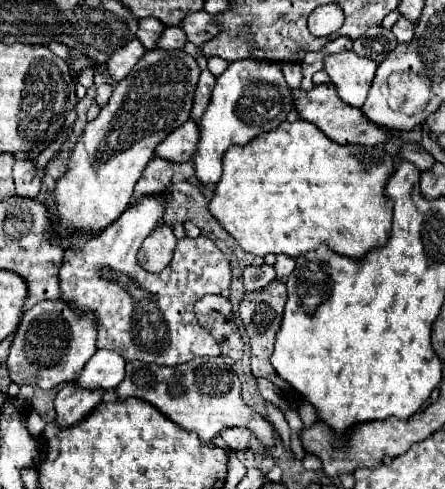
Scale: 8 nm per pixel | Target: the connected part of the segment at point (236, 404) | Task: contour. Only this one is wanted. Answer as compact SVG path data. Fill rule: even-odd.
M195 358L191 362L179 364L175 368L171 366L157 366L157 364L145 364L145 362L129 362L127 364L127 376L125 380L117 386L119 398L141 398L147 400L149 404L153 404L157 410L161 410L169 420L173 420L177 426L195 432L203 442L211 442L213 438L217 438L221 434L221 430L231 428L231 426L241 426L251 430L251 434L255 434L255 438L263 444L263 446L273 446L275 438L277 438L277 430L275 426L265 420L261 414L257 414L251 406L245 404L243 396L241 396L241 380L237 376L237 372L221 358Z

